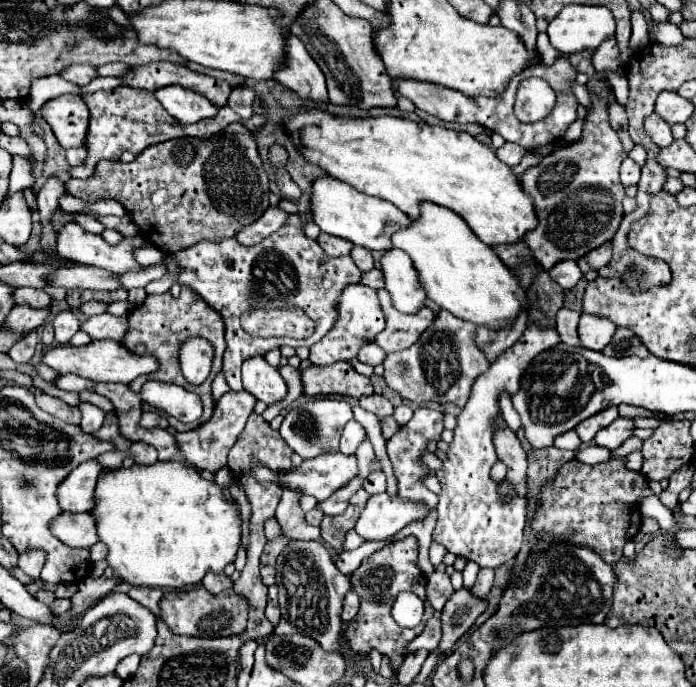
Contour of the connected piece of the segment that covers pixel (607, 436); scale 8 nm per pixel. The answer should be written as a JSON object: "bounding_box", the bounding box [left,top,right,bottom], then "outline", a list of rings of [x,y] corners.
{"bounding_box":[595,417,633,451],"outline":[[[617,417],[609,427],[601,429],[601,431],[595,435],[595,443],[613,451],[613,449],[617,449],[625,439],[629,439],[631,435],[633,435],[633,423],[631,423],[631,419]]]}

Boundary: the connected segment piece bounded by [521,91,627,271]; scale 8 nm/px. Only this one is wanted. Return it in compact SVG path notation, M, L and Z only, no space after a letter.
M589 91L589 95L591 95L591 107L587 109L581 137L577 141L573 141L573 145L569 143L569 145L559 147L553 153L545 155L539 165L527 169L521 177L521 187L525 193L531 195L533 205L535 205L535 215L539 221L533 231L525 233L523 241L531 249L535 261L547 271L563 259L577 261L581 255L611 241L621 219L623 219L621 201L625 197L625 191L619 181L619 167L621 167L621 161L627 157L627 153L623 151L621 141L609 123L609 111L607 111L609 103L603 101L601 97L593 95L591 91Z

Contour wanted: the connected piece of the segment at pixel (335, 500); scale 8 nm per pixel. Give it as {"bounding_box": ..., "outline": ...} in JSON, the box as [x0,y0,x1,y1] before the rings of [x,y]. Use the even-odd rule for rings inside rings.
{"bounding_box":[319,477,363,515],"outline":[[[363,477],[353,479],[351,483],[347,483],[345,487],[341,487],[339,491],[335,491],[329,499],[321,501],[319,507],[323,509],[325,515],[341,515],[341,511],[345,511],[345,507],[349,505],[349,499],[363,487]]]}

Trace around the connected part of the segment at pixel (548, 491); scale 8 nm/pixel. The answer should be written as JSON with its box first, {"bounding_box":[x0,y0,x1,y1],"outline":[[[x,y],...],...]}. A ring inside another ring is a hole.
{"bounding_box":[533,457,651,565],"outline":[[[617,457],[609,463],[599,463],[599,465],[587,465],[581,463],[577,459],[565,463],[557,475],[553,479],[547,481],[547,485],[543,487],[541,493],[541,507],[533,519],[533,529],[537,533],[537,541],[539,537],[555,537],[557,541],[569,541],[575,545],[583,545],[595,549],[609,565],[617,563],[623,557],[623,545],[625,541],[633,539],[633,535],[639,531],[641,527],[641,513],[635,507],[639,497],[647,497],[651,495],[651,489],[647,485],[645,475],[641,475],[639,471],[631,471],[625,467],[623,457]]]}

